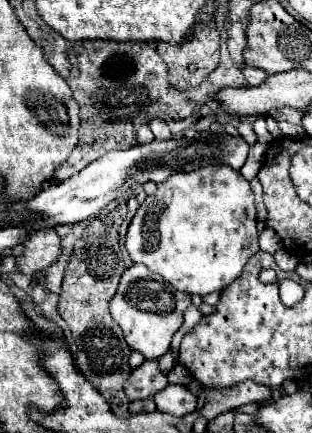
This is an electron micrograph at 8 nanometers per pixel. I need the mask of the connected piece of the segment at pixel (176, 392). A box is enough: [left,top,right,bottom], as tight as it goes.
[154,383,198,417]

